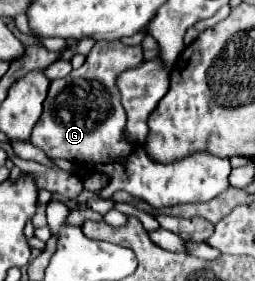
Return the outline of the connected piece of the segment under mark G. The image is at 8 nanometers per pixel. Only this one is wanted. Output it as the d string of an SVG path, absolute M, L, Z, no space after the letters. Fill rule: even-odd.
M95 42L81 68L51 82L43 114L31 132L29 142L41 148L49 158L65 158L77 166L87 166L93 172L109 176L109 184L97 192L99 198L127 192L145 200L153 208L163 208L187 202L207 202L221 194L229 186L229 158L225 160L207 152L195 152L163 166L151 160L141 144L133 144L125 138L127 114L123 112L121 94L115 84L123 70L143 62L143 54L135 46L131 46L129 54L121 54L121 48L121 42ZM93 80L103 86L93 86Z

